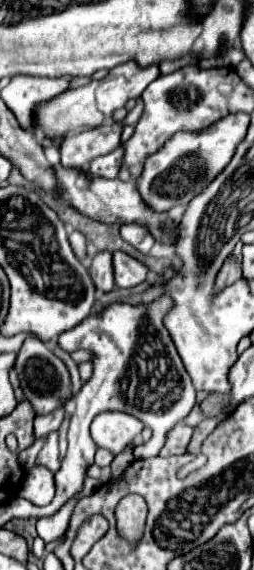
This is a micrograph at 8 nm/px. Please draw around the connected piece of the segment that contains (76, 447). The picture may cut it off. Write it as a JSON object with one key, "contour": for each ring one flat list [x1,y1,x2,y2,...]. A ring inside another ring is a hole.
{"contour":[[159,297,159,301,151,303,149,307,111,305,103,311,103,317,93,313,87,317,87,321,83,321,83,325,59,335,57,345,63,351,73,353,77,349,91,349,95,353,95,361,93,377,83,385,83,393,79,393,75,399,77,409,71,417,69,449,61,459,59,471,55,473,55,497,47,507,37,509,37,517,51,517,69,499,83,491,83,481,97,449,97,445,91,445,89,437,89,425,97,413,125,411,151,427,153,437,141,447,135,447,137,459,149,459,159,455,167,431,181,423,195,407,197,401,191,377,185,371,167,329,163,329,163,313,169,307,171,301,167,301,167,297]]}

